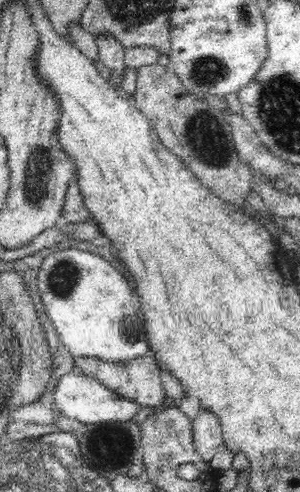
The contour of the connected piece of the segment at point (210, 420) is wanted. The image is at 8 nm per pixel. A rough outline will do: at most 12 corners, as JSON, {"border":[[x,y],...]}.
{"border":[[201,405],[191,424],[195,452],[210,462],[223,446],[220,418]]}

